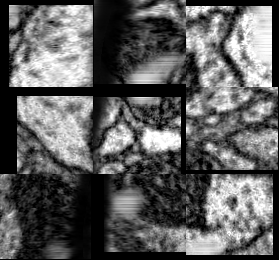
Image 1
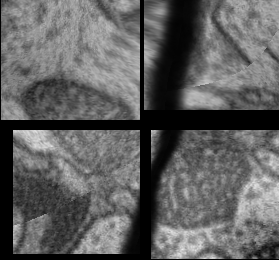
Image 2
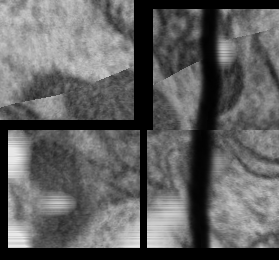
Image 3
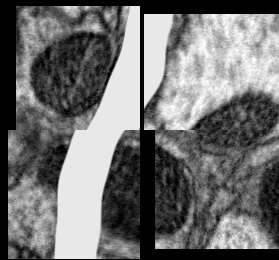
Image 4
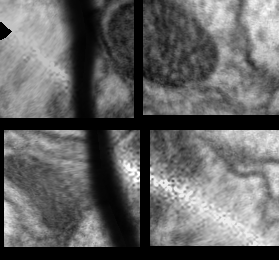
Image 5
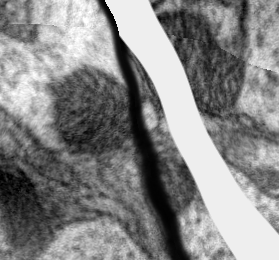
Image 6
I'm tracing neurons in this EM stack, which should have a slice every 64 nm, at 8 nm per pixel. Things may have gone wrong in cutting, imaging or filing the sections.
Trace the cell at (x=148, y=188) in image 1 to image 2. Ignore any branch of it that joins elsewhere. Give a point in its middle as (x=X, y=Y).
(x=205, y=193)

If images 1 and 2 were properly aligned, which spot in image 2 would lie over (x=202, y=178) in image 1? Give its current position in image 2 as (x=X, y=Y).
(x=244, y=180)

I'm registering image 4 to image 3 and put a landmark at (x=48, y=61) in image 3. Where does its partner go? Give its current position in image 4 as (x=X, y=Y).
(x=254, y=85)

